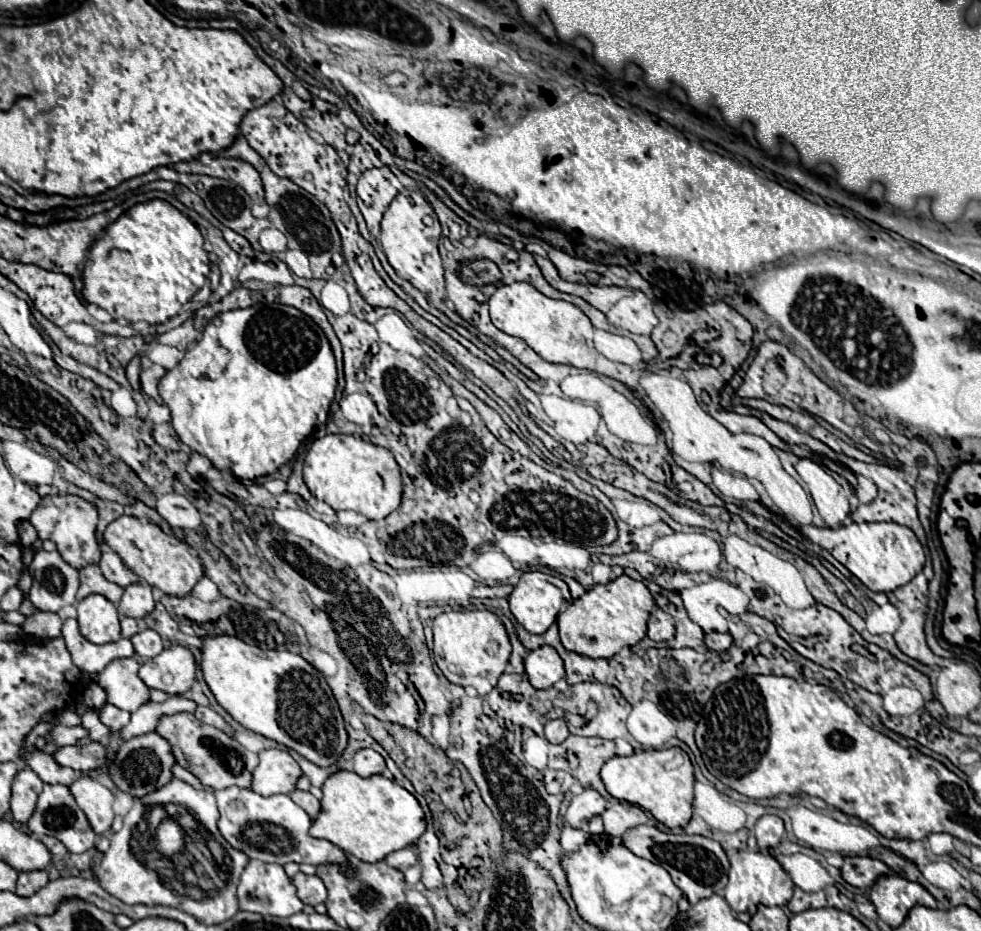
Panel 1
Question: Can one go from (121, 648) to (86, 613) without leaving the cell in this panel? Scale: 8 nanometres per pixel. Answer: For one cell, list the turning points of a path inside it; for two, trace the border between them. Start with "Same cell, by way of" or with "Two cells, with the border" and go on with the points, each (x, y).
Two cells, with the border (76, 618), (81, 634), (89, 642), (93, 642), (93, 644), (103, 645), (109, 642), (117, 642), (122, 637)

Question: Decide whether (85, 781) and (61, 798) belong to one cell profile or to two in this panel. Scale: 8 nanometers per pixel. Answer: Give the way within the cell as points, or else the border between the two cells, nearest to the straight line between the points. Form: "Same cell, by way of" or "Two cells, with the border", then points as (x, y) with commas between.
Two cells, with the border (69, 787), (73, 798), (77, 801), (77, 806), (87, 816), (87, 820), (89, 820), (89, 824), (93, 827), (97, 838)

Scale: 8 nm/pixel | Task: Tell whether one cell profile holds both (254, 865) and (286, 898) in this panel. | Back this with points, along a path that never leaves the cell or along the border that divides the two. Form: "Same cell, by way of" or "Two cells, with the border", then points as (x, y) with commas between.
Same cell, by way of (267, 881)

